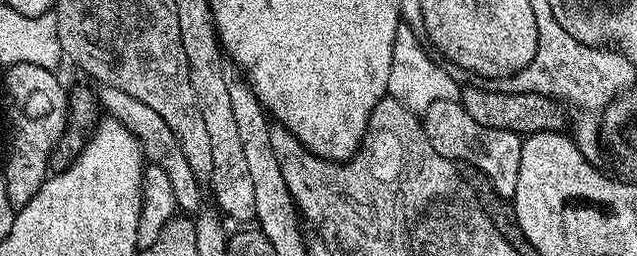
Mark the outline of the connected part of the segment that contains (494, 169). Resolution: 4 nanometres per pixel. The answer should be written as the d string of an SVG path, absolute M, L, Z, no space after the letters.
M442 99L434 102L423 113L424 132L430 138L430 144L438 154L451 160L468 162L486 174L495 190L502 196L515 197L518 184L518 170L524 159L521 135L508 130L494 130L474 122L466 113L461 101Z

